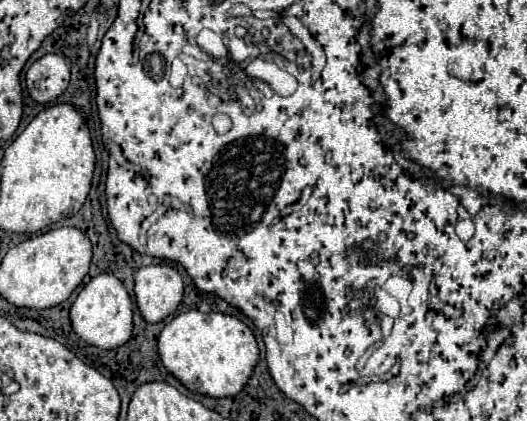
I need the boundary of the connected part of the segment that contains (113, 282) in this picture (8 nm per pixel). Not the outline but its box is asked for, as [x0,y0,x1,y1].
[70,274,132,350]

